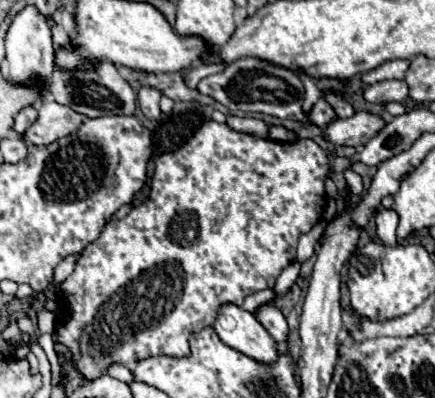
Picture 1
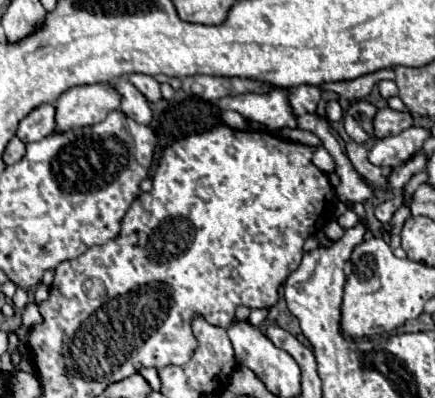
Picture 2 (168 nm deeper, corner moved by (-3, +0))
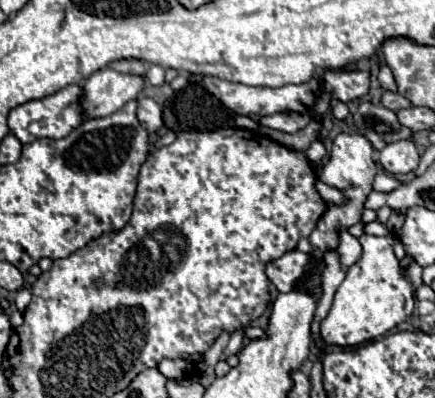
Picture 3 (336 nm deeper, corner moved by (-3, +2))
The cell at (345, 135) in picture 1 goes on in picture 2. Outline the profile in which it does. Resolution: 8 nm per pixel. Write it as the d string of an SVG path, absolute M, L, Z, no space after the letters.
M379 109L375 119L373 119L373 137L383 139L389 135L397 135L403 129L411 127L413 119L409 113L397 113L393 109Z

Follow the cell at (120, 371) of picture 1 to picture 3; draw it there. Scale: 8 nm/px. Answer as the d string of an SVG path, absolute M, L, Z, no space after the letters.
M163 359L161 363L159 363L159 371L165 375L165 377L169 377L169 379L177 379L177 377L181 377L183 373L185 373L185 367L187 367L187 363L185 363L185 359Z

